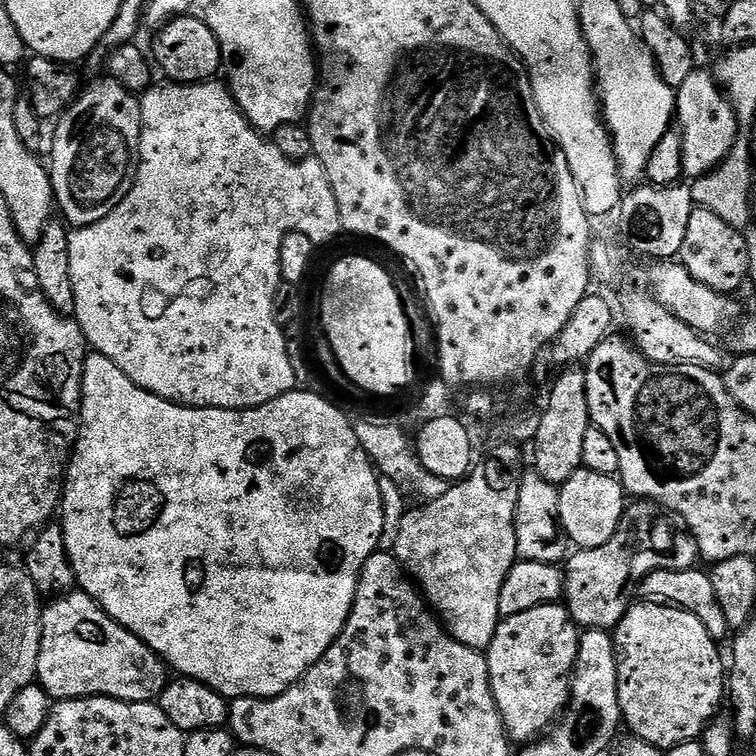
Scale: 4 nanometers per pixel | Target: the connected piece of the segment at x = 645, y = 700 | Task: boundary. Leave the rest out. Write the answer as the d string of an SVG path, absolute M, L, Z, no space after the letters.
M648 602L652 604L636 604L633 603L628 609L628 613L622 618L622 622L617 624L614 629L614 639L616 642L616 661L618 662L618 702L620 703L620 715L626 728L629 728L631 735L635 739L653 744L661 750L670 750L674 746L678 746L682 742L690 742L691 740L700 740L704 735L706 726L721 711L720 703L726 700L726 660L720 657L721 645L706 630L706 626L702 626L702 622L698 622L698 618L694 618L694 614L690 614L681 608L674 608L670 604L661 604L659 602Z

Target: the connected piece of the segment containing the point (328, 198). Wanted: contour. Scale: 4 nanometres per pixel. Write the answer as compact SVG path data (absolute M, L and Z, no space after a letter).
M163 83L158 85L157 88L150 89L151 87L149 87L143 93L145 96L141 95L139 97L140 143L138 145L138 163L135 165L134 175L127 185L126 191L121 195L118 206L114 210L110 210L110 214L106 214L106 218L102 218L102 222L94 222L85 228L77 228L70 235L70 278L74 282L74 306L76 307L74 319L79 324L82 334L92 352L97 352L106 358L110 358L110 362L114 362L114 366L118 366L118 370L122 370L122 374L126 374L126 378L130 378L130 382L134 382L142 390L146 390L158 398L169 400L175 404L181 404L187 408L221 408L222 410L257 408L266 402L274 402L274 398L291 392L297 387L296 379L294 378L294 366L290 366L290 354L288 353L289 337L284 337L287 336L285 329L280 328L278 322L274 322L274 298L276 297L276 291L280 289L282 283L280 278L280 247L282 246L282 238L286 238L286 234L297 232L298 234L306 234L306 238L310 238L313 245L320 246L320 244L326 243L327 240L334 239L336 235L341 235L342 229L340 227L340 215L338 214L338 202L334 198L334 190L326 178L326 170L322 166L322 162L315 158L307 160L290 160L286 158L282 154L282 150L278 150L278 146L272 144L271 139L265 138L252 127L250 121L244 116L243 110L236 105L236 99L223 83Z

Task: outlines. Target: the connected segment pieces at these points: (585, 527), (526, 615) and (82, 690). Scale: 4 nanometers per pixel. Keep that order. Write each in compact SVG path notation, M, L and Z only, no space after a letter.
M583 467L568 481L559 485L559 490L560 526L563 535L569 541L572 539L577 549L597 548L614 538L614 530L618 530L618 522L626 507L624 486L617 477L594 474L590 469Z
M557 602L538 606L534 610L525 610L523 614L505 616L496 627L494 642L486 650L490 686L494 702L502 714L502 722L508 731L508 739L523 746L548 731L559 721L568 706L572 694L572 668L578 658L581 629L572 621L572 616L563 603Z
M65 592L43 605L36 680L53 701L105 696L122 702L152 702L169 679L170 669L162 657L114 622L85 592Z

